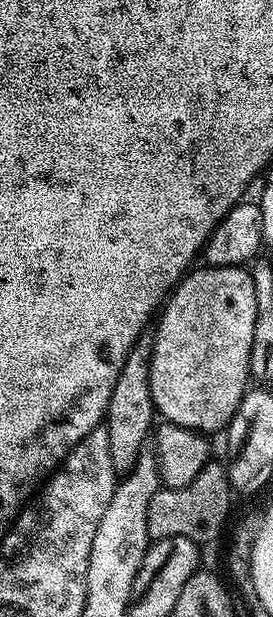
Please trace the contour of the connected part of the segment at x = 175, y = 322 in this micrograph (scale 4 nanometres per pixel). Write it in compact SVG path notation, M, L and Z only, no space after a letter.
M205 265L203 269L185 273L159 311L157 326L154 326L156 339L150 364L150 392L155 413L163 421L201 432L223 431L250 386L248 365L256 319L254 280L251 269L244 266Z

